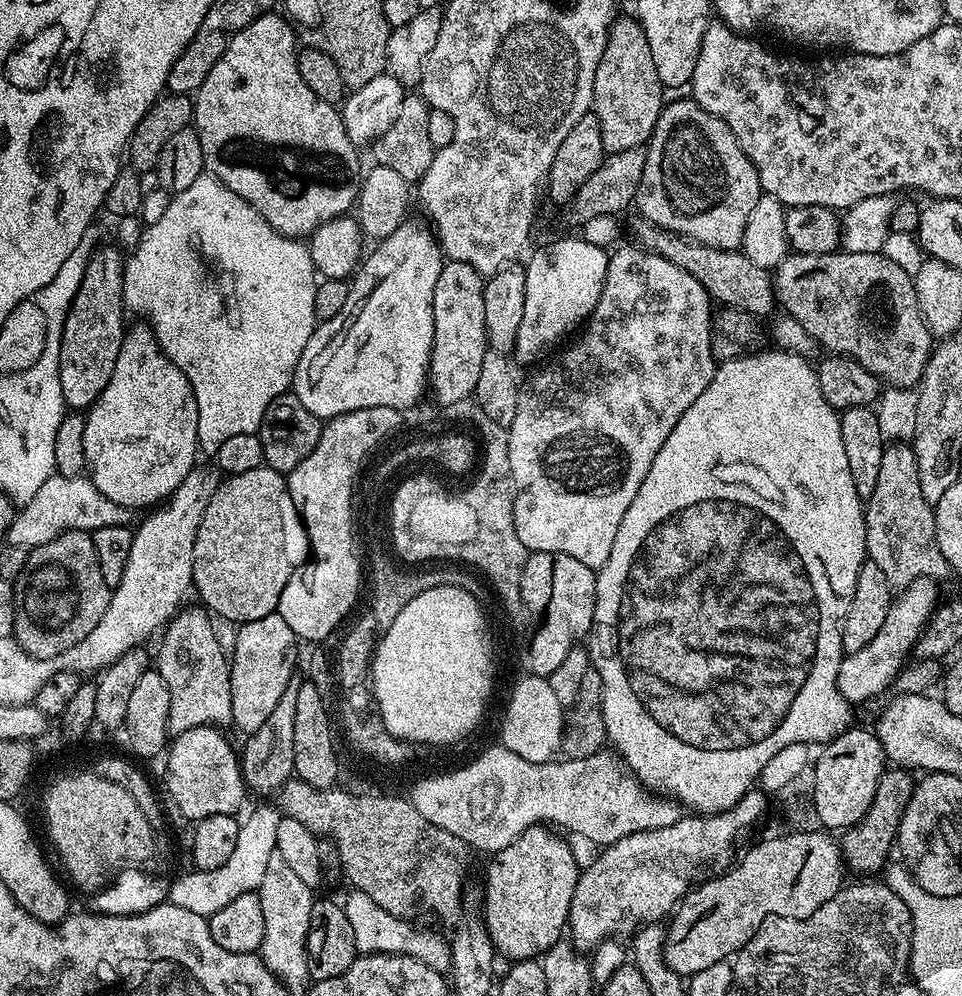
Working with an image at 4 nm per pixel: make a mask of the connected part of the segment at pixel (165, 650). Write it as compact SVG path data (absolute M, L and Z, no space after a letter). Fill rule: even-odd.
M181 607L163 629L164 645L154 652L155 671L166 678L170 686L170 718L168 730L173 737L181 736L186 730L205 726L232 724L230 710L230 667L226 648L216 637L213 617L203 607Z

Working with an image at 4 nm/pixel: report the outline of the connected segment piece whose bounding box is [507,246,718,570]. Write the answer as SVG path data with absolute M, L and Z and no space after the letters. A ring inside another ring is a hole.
M631 247L620 248L609 255L606 282L602 286L598 306L594 306L582 331L575 337L577 340L557 360L550 361L541 372L534 373L528 381L524 380L519 385L515 417L507 428L514 489L514 526L518 530L518 538L522 538L522 546L529 552L570 554L570 558L578 558L578 562L594 570L598 570L610 558L618 526L622 526L622 518L626 518L626 510L630 510L630 502L634 502L638 486L642 486L642 478L646 478L646 470L650 470L650 462L654 462L654 454L662 450L662 442L670 438L674 426L678 426L678 418L682 418L682 414L686 414L686 410L694 406L694 398L698 398L698 394L702 394L702 390L710 386L710 378L714 378L718 367L718 361L711 352L714 301L707 290L693 275L682 270L682 266L674 266L674 262L649 252L646 248Z

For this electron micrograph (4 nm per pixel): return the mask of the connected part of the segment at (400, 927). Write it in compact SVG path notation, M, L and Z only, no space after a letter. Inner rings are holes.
M355 890L349 893L349 896L342 900L342 907L346 918L350 918L350 926L354 930L357 953L387 952L390 956L416 956L419 960L428 960L431 952L436 948L436 960L434 959L436 971L441 974L449 971L452 954L447 939L440 940L436 944L435 938L430 933L415 932L408 925L407 919L382 910L382 906L378 906L378 902L374 902L374 898L370 898L366 893Z

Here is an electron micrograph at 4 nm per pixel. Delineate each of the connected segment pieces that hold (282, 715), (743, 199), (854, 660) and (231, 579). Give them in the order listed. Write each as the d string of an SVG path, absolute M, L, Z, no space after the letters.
M294 678L286 686L286 694L282 694L282 698L278 701L278 706L274 706L274 710L270 714L270 718L266 718L266 722L262 722L262 726L258 726L258 730L254 730L247 737L248 740L244 744L244 752L239 753L240 771L244 773L244 783L249 789L252 788L262 795L268 796L279 793L284 787L287 780L293 779L296 767L294 766L294 705L298 699L298 690L301 681Z
M669 99L660 112L651 138L646 145L646 170L636 191L634 208L643 219L667 232L693 239L704 246L734 251L741 247L747 216L762 195L758 170L742 150L738 138L714 114L702 110L695 100Z
M924 577L901 589L893 597L886 620L873 641L858 651L847 653L840 660L836 685L849 703L858 706L858 703L866 702L891 687L897 674L907 663L921 630L939 605L938 588L937 581Z
M261 466L246 470L246 474L221 479L206 514L202 514L202 526L198 526L198 538L194 538L194 566L192 588L200 595L199 603L213 617L233 620L236 626L266 618L280 607L282 590L290 586L292 564L288 561L288 536L284 533L284 508L287 505L288 486L285 477L274 469Z

